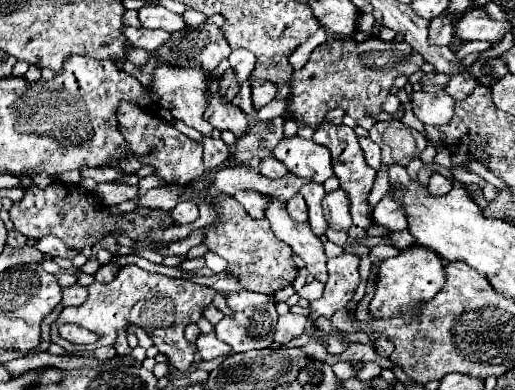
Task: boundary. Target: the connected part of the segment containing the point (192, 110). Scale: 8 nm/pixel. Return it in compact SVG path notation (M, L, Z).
M155 57L149 59L149 63L145 67L141 67L141 71L151 73L153 75L153 83L151 89L157 91L161 95L159 105L169 109L173 113L175 119L181 119L185 125L197 129L203 135L211 135L213 127L209 125L209 121L203 119L203 113L207 109L207 93L209 93L209 75L203 69L189 69L189 67L169 67L169 65L159 65L155 67Z

